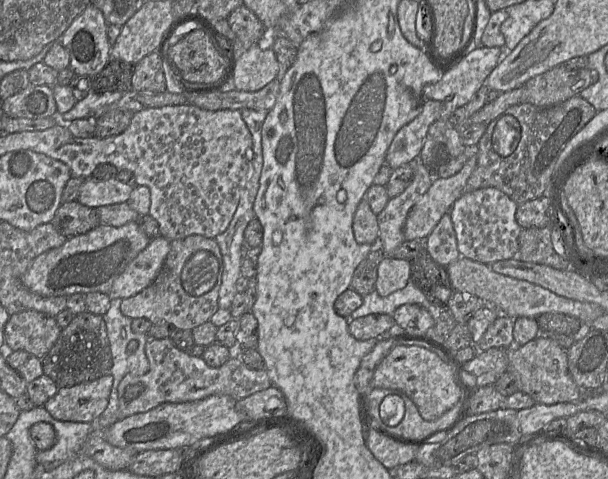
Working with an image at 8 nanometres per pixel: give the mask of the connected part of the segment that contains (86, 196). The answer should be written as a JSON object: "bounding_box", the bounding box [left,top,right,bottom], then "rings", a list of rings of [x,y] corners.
{"bounding_box":[77,178,133,208],"rings":[[[116,178],[105,181],[85,179],[79,188],[77,201],[90,208],[127,202],[133,188]]]}

